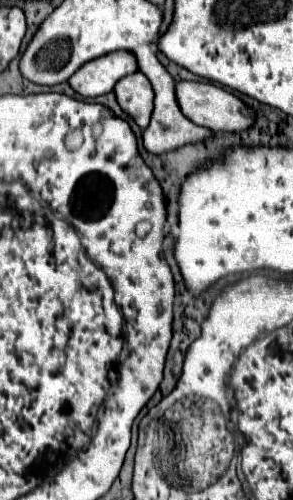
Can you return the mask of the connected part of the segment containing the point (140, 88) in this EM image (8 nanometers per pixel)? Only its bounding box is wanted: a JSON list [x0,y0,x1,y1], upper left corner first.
[115,71,155,129]

